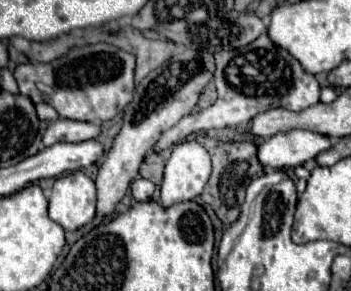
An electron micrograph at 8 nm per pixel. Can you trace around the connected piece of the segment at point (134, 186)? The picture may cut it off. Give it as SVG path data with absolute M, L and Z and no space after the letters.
M137 177L131 183L131 195L135 201L149 201L153 193L155 193L155 185L143 177Z

